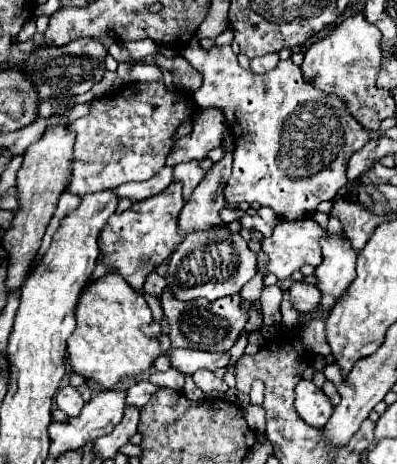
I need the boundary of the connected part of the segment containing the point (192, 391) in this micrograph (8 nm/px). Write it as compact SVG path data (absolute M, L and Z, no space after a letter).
M191 375L185 376L185 385L182 392L188 399L191 399L192 401L200 401L205 397L204 392L196 387Z

